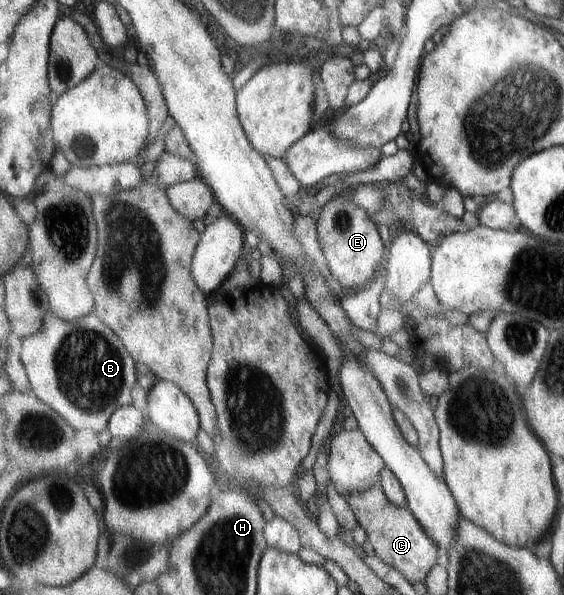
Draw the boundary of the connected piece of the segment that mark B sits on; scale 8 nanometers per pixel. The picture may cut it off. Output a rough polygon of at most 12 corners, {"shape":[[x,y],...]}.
{"shape":[[96,314],[23,339],[36,394],[78,430],[134,404],[136,360]]}

